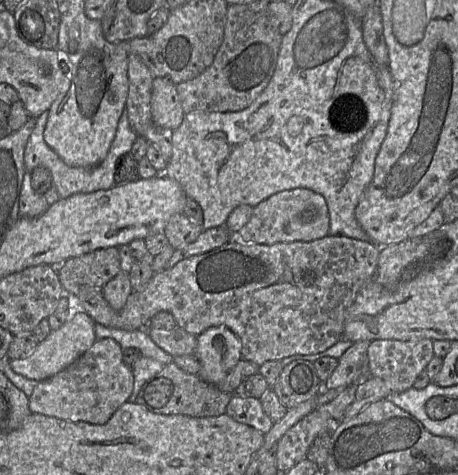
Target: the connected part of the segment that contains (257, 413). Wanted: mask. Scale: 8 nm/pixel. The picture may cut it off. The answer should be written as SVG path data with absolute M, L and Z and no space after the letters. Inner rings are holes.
M233 394L226 413L235 421L249 425L263 434L269 432L274 422L264 412L261 400L254 397L242 397Z

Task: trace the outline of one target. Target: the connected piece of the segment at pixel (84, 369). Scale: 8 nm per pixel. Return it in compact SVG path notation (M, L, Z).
M112 338L99 339L70 367L38 384L29 397L30 410L72 422L104 425L128 401L133 388L133 369L123 362L122 347Z

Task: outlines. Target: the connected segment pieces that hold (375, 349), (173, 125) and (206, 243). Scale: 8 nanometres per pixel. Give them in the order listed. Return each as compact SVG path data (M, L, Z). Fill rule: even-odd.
M375 339L370 341L367 352L368 372L370 376L381 378L392 393L401 393L411 388L434 357L433 340L419 339L402 341L396 339Z
M154 77L152 83L151 112L153 123L175 130L185 116L177 84L167 77Z
M226 224L224 226L217 226L203 230L203 232L194 242L188 244L185 247L175 249L171 258L166 263L164 269L173 267L182 259L198 254L203 254L215 248L218 248L229 242L230 237L231 232L226 227Z

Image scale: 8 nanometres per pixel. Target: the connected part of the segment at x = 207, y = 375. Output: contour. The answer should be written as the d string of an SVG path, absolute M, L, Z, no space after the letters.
M224 325L211 326L197 336L194 356L200 362L199 377L217 386L242 358L242 343Z

